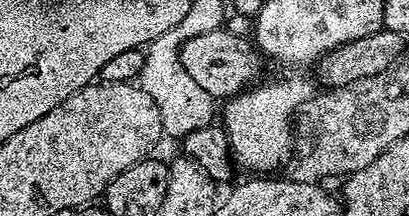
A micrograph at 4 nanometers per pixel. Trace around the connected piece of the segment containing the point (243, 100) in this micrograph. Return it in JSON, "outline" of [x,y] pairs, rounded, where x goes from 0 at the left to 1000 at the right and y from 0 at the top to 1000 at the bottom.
{"outline":[[[751,366],[641,384],[567,440],[540,495],[540,583],[565,676],[565,731],[582,769],[587,755],[604,801],[672,801],[682,755],[699,759],[714,731],[716,537],[765,435]]]}

